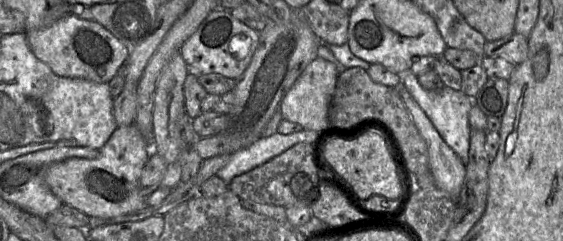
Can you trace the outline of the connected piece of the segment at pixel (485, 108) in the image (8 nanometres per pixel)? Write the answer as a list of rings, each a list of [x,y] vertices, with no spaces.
[[[488,79],[473,99],[474,103],[487,117],[501,118],[508,103],[508,87],[506,79]]]

